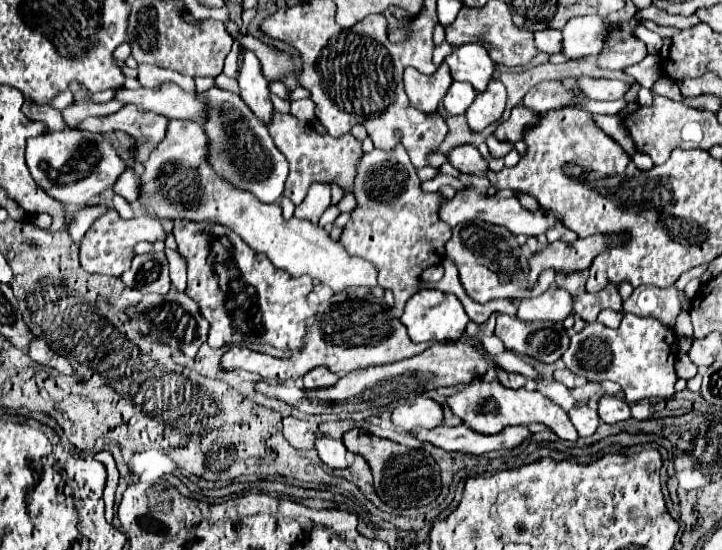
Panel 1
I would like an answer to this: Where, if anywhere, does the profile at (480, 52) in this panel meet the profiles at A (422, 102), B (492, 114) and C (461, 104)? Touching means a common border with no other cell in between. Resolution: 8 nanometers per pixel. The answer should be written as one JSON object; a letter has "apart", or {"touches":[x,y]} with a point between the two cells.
{"A":{"touches":[449,70]},"B":{"touches":[487,86]},"C":{"touches":[468,83]}}

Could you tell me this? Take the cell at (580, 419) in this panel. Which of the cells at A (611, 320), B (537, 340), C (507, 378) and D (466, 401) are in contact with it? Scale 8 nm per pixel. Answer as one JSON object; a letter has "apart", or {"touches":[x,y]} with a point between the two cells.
{"A":"apart","B":"apart","C":"apart","D":{"touches":[573,425]}}

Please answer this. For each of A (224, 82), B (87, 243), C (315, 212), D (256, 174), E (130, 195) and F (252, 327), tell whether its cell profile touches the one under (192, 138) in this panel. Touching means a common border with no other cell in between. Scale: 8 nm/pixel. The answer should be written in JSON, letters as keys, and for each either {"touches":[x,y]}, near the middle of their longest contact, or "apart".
{"A":"apart","B":{"touches":[152,217]},"C":{"touches":[306,218]},"D":{"touches":[227,179]},"E":{"touches":[139,186]},"F":{"touches":[249,246]}}

